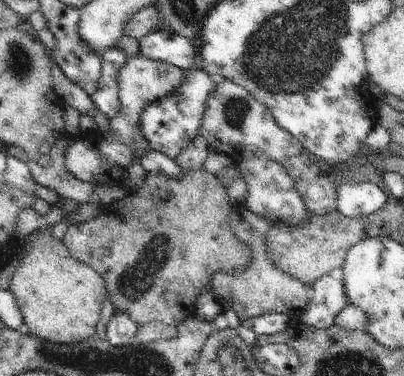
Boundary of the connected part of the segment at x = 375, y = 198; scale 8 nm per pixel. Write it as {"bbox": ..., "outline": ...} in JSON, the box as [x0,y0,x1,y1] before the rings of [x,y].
{"bbox":[337,182,387,218],"outline":[[[340,182],[337,187],[337,210],[346,218],[368,216],[387,203],[385,192],[374,182]]]}

